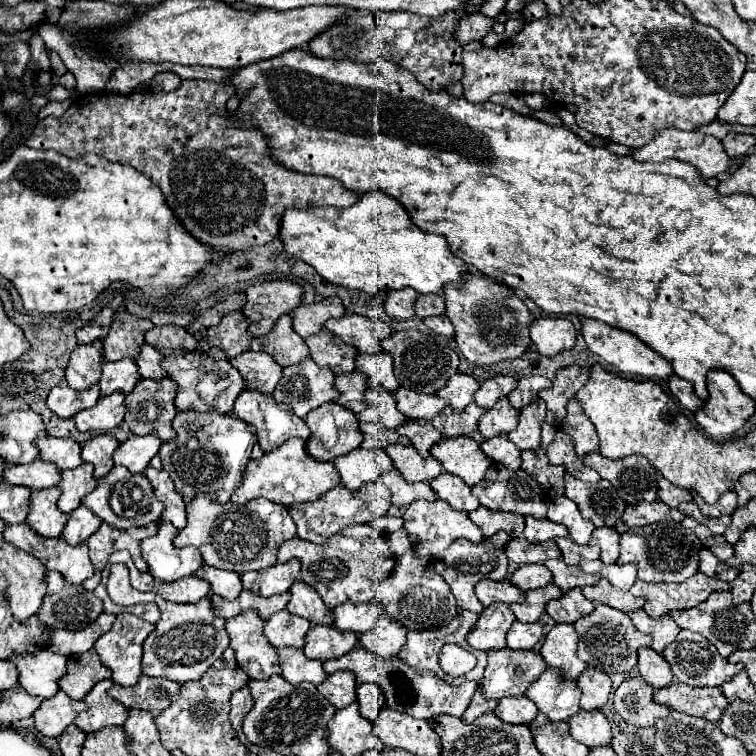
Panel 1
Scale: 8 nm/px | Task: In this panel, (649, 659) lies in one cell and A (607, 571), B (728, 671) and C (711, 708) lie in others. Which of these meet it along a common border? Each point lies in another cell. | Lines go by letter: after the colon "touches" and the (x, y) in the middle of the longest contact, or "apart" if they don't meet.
A: apart
B: touches (668, 665)
C: touches (665, 686)

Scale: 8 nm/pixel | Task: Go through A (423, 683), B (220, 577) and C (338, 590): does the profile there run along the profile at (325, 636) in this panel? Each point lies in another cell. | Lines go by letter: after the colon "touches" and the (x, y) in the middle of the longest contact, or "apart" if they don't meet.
A: touches (341, 655)
B: apart
C: apart

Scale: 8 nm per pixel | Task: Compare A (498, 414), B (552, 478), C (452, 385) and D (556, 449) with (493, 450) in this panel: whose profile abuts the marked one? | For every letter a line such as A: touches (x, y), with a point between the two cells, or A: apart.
A: touches (494, 435)
B: touches (520, 459)
C: apart
D: apart

